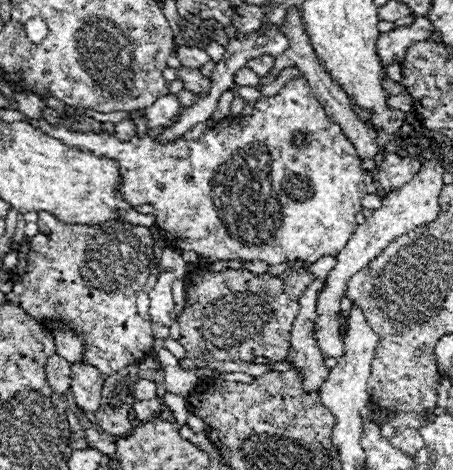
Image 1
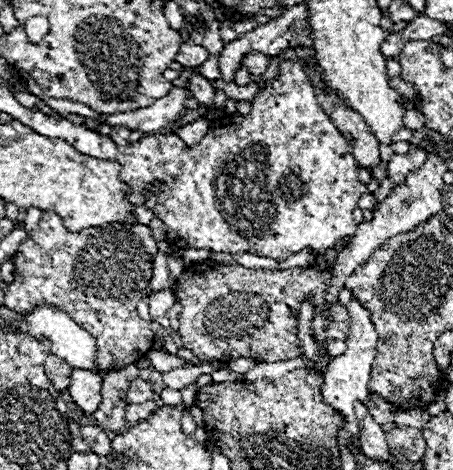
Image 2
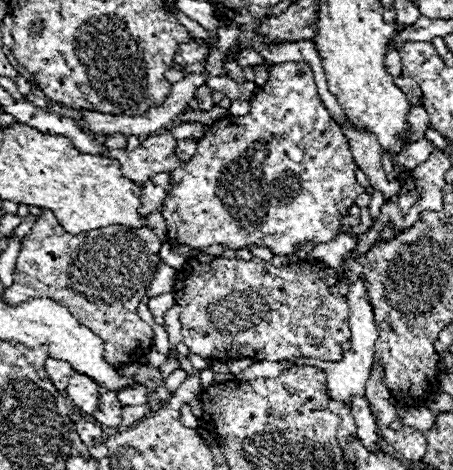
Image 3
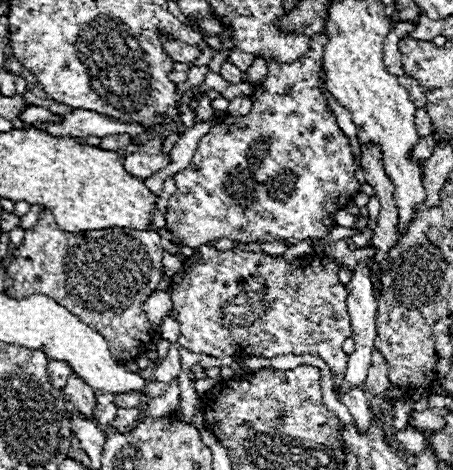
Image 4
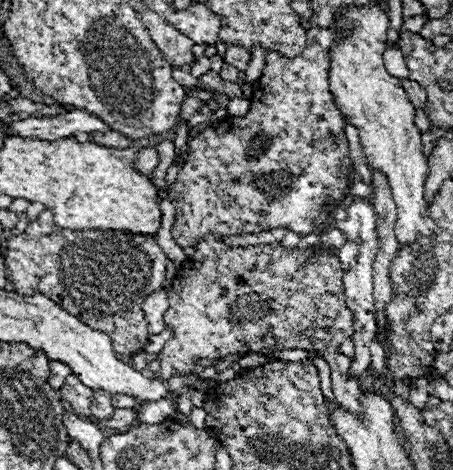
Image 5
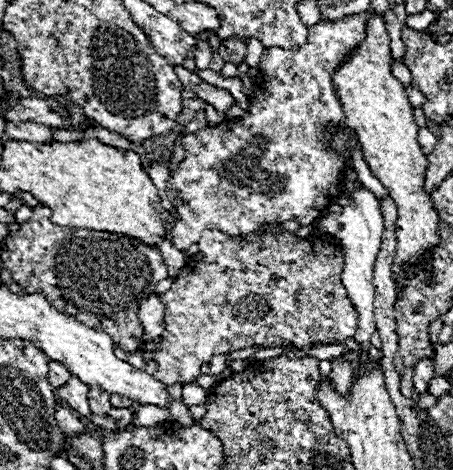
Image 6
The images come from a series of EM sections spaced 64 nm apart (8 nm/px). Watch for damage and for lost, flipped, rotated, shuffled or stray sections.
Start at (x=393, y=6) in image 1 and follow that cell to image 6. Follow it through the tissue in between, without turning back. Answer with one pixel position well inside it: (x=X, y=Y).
(x=415, y=4)

